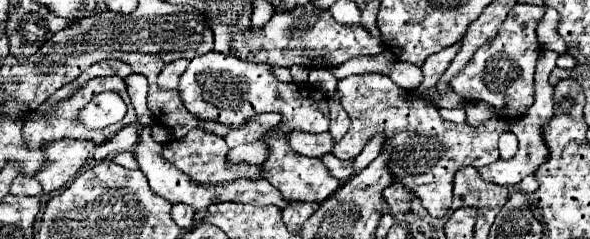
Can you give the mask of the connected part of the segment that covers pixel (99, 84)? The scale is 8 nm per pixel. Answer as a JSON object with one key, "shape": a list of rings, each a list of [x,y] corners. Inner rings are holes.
{"shape":[[[97,77],[97,79],[89,79],[89,83],[85,83],[83,87],[79,87],[71,97],[67,97],[67,99],[63,99],[63,101],[59,101],[57,105],[55,105],[55,109],[53,109],[53,113],[47,113],[47,115],[31,115],[31,117],[27,117],[25,121],[23,121],[23,145],[25,145],[25,149],[27,151],[37,151],[37,149],[43,149],[45,147],[45,143],[49,143],[49,141],[57,141],[57,139],[93,139],[93,143],[103,143],[103,141],[107,141],[107,139],[111,139],[122,126],[132,125],[137,122],[137,116],[135,110],[131,104],[131,99],[129,99],[129,95],[127,93],[127,85],[125,85],[125,81],[121,79],[121,77]],[[101,91],[115,91],[115,93],[119,93],[121,97],[123,97],[123,101],[125,101],[127,105],[127,113],[122,121],[119,123],[115,123],[115,125],[109,125],[109,127],[105,127],[105,129],[101,129],[101,131],[71,131],[71,117],[73,117],[73,113],[79,109],[79,107],[83,107],[95,93],[101,93]],[[97,133],[103,133],[105,135],[105,139],[97,139]]]}

